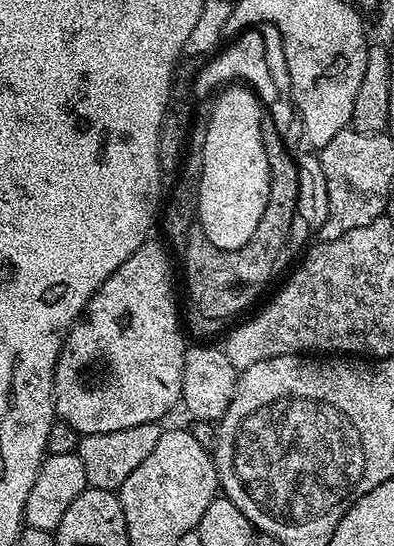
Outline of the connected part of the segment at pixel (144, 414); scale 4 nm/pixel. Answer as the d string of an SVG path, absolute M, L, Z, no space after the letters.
M149 238L96 290L87 309L67 331L55 367L56 417L85 436L120 432L129 426L162 421L162 416L174 404L178 405L183 395L187 350L179 329L175 288L171 285L171 260L155 238Z

